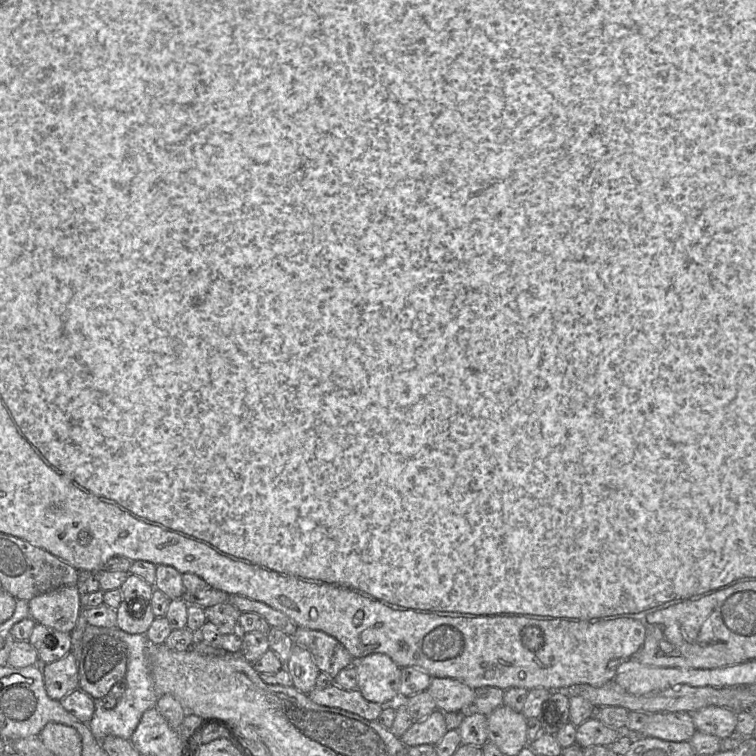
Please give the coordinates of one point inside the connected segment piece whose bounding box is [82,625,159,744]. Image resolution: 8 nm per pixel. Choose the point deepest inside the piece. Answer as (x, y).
(121, 721)

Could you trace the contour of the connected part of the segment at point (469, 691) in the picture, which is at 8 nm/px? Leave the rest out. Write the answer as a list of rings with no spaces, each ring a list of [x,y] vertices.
[[[432,678],[426,690],[434,699],[437,710],[444,713],[472,711],[475,689],[452,678]]]

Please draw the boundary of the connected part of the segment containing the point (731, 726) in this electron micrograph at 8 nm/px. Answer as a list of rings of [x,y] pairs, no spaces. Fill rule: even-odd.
[[[708,706],[692,713],[697,731],[725,739],[736,731],[737,712],[725,707]]]

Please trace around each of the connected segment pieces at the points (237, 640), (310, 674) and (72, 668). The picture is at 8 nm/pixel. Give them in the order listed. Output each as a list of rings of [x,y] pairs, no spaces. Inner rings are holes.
[[[206,621],[197,633],[197,638],[217,649],[239,653],[245,633],[239,623],[236,625],[216,625]]]
[[[294,643],[285,668],[291,676],[293,686],[300,692],[308,694],[316,687],[316,679],[320,670],[308,650]]]
[[[73,652],[55,662],[41,665],[47,695],[60,701],[79,687],[78,663]]]

